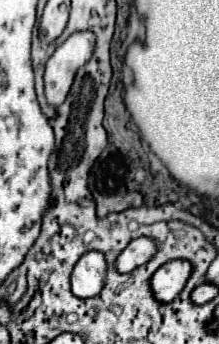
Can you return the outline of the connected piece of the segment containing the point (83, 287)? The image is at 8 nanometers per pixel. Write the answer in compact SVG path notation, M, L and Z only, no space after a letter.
M100 251L84 253L72 271L72 293L82 299L98 295L104 287L106 271L108 263L104 253Z

